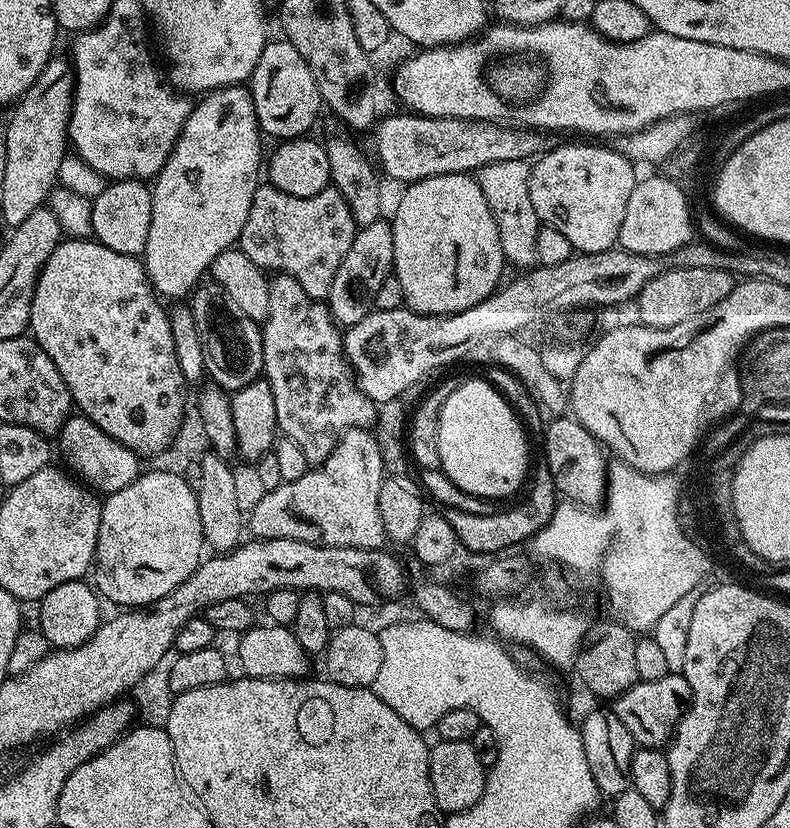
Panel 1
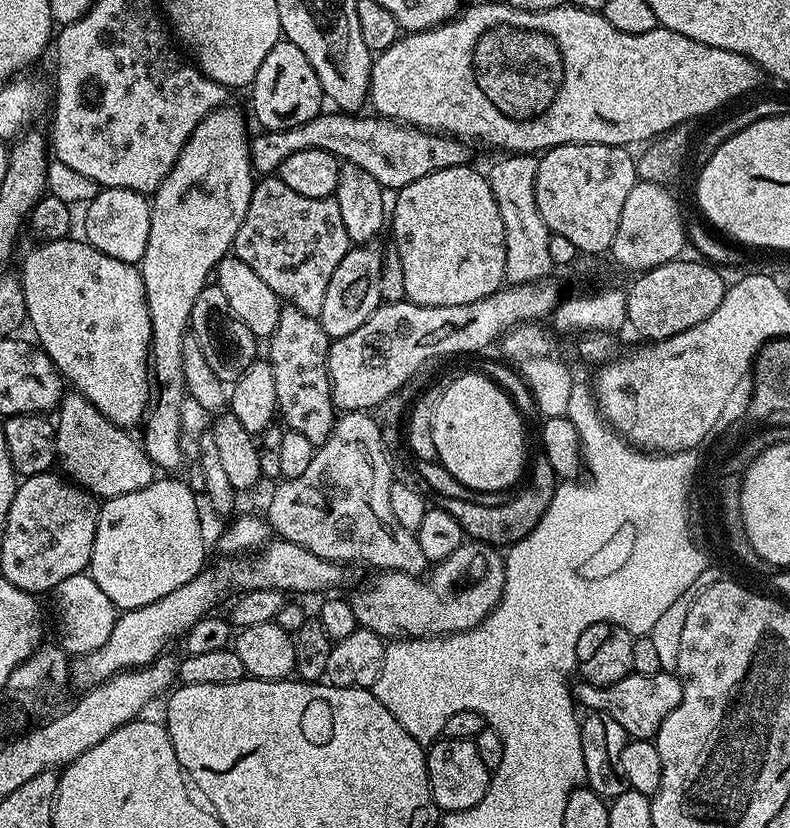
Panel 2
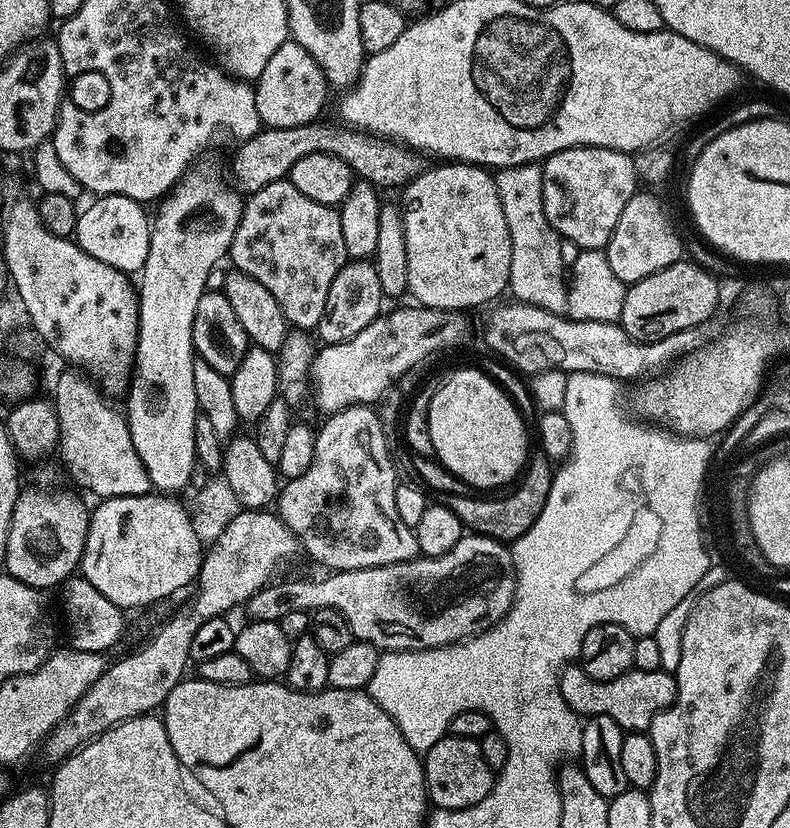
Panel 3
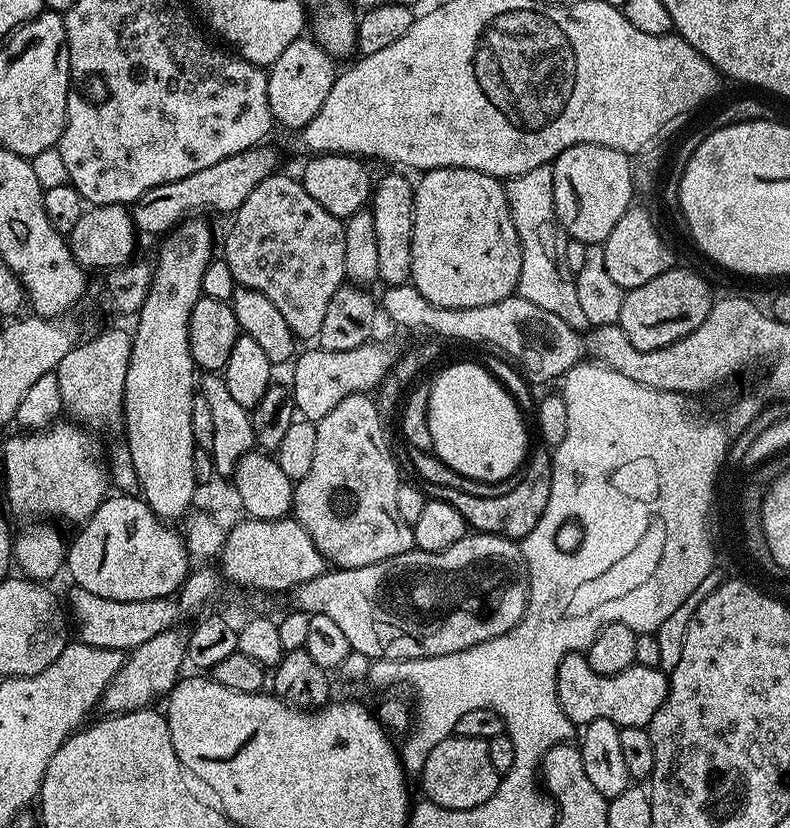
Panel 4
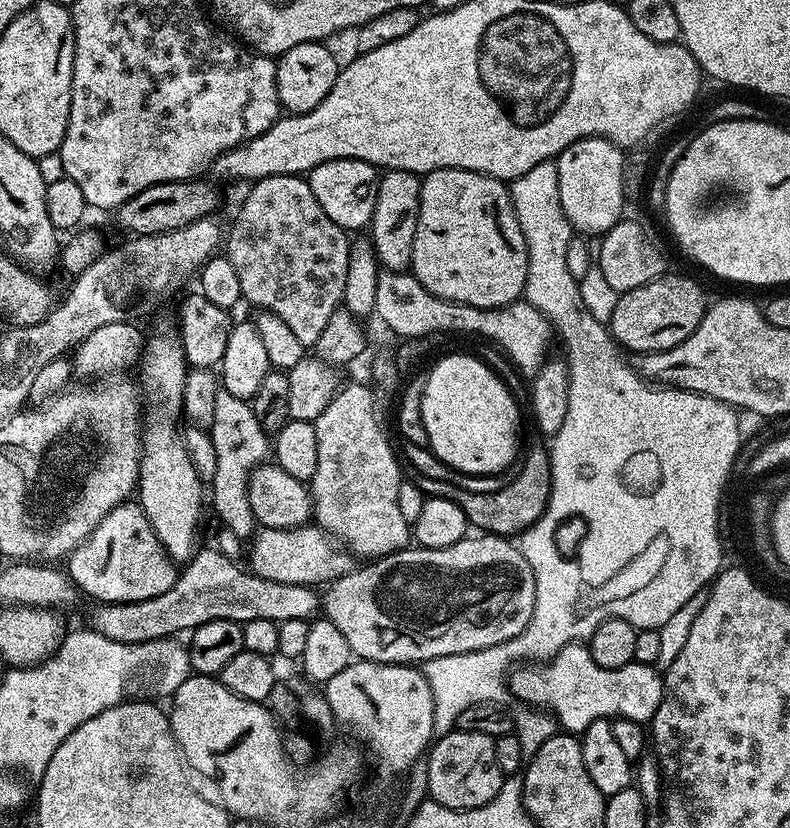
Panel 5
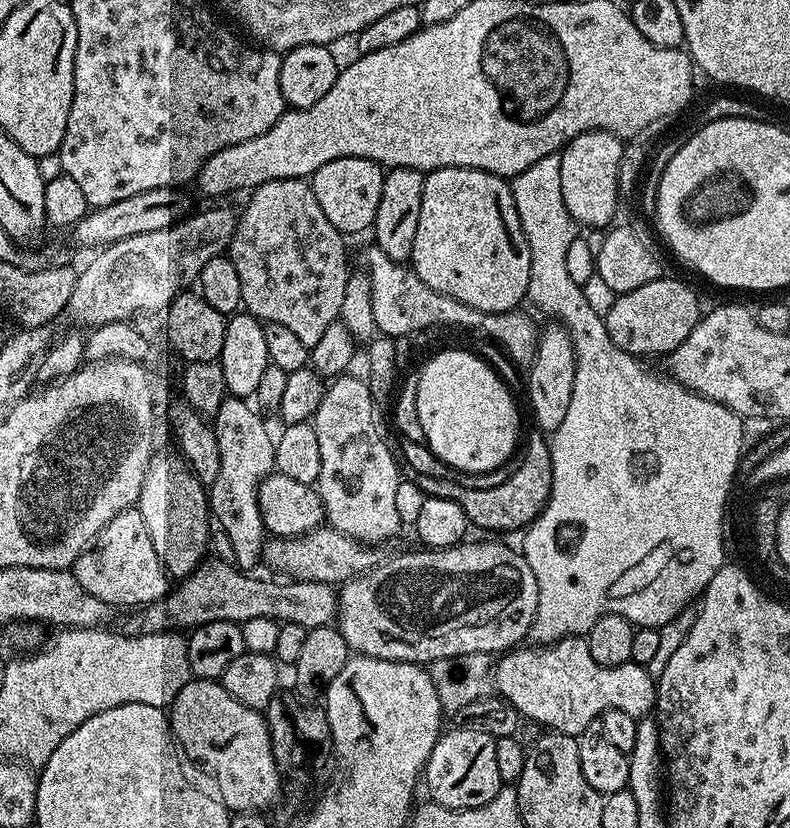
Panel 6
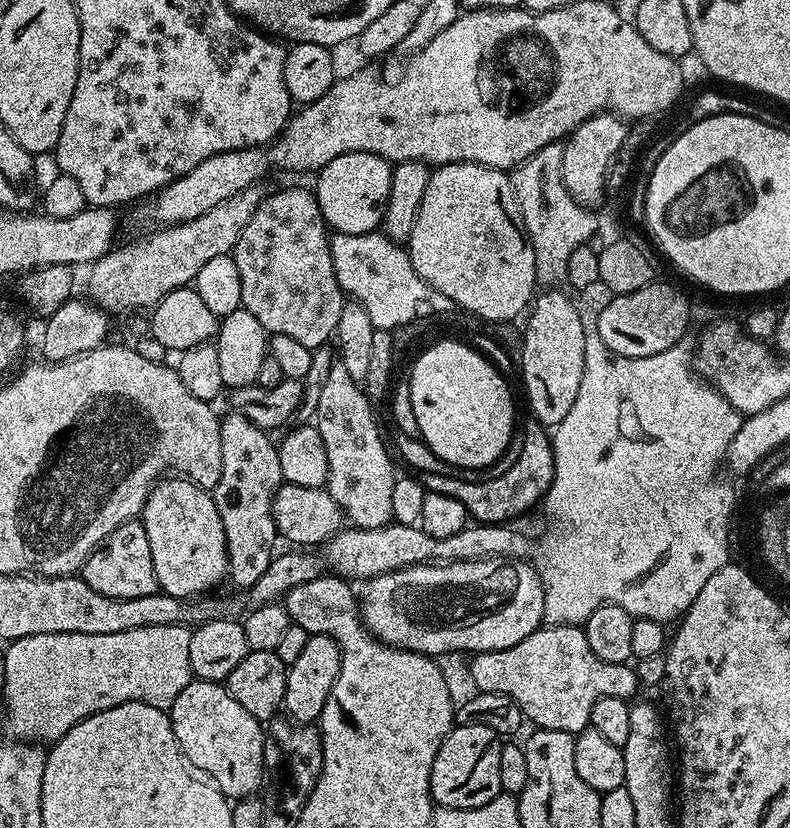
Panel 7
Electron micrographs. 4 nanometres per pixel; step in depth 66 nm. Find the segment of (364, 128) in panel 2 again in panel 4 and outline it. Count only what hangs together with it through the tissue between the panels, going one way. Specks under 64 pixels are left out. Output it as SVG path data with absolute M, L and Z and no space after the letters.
M268 147L248 148L230 158L222 158L222 162L214 162L214 166L210 166L206 170L198 170L198 174L190 174L186 178L178 178L178 182L166 182L162 186L154 186L150 190L146 190L146 194L142 194L142 198L138 198L130 206L132 221L136 224L137 233L149 232L150 235L159 237L161 234L171 232L177 224L195 217L197 214L204 214L207 208L213 208L216 212L228 212L227 214L235 213L240 204L246 202L250 190L254 190L254 186L258 186L258 182L262 182L279 169L276 167L279 166L280 160L276 157L275 150Z

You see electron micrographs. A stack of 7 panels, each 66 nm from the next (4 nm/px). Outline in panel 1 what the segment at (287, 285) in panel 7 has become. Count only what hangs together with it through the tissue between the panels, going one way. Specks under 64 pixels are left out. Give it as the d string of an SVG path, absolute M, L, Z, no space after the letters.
M264 182L264 192L254 194L250 202L252 216L246 214L248 224L248 252L246 258L268 274L283 274L294 278L314 300L327 301L334 270L346 258L350 242L354 242L358 225L350 214L350 206L337 188L329 186L314 198L288 200L290 194Z

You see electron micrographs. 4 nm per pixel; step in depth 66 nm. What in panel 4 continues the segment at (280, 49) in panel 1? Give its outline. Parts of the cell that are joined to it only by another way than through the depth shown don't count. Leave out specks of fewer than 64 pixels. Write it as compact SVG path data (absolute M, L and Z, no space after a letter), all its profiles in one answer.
M301 38L290 42L282 54L267 69L268 101L272 119L284 128L302 130L322 110L322 102L330 95L330 86L334 86L338 75L333 57L311 38Z

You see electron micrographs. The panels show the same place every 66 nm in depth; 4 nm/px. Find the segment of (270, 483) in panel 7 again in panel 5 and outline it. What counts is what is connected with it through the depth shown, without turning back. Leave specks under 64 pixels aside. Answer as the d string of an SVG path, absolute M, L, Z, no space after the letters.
M221 390L214 398L214 426L210 430L210 439L214 442L214 454L218 458L218 467L214 470L214 478L210 482L210 504L212 500L221 522L234 535L251 537L257 523L250 510L248 478L269 455L269 433L262 430L249 401L234 398L234 394Z

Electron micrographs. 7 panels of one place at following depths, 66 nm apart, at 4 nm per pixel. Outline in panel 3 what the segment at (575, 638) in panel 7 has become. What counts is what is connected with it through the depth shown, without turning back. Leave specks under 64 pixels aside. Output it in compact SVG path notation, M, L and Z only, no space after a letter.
M569 666L560 676L562 698L577 716L609 716L618 726L628 732L647 733L654 719L663 708L669 708L676 701L676 678L671 672L631 671L613 680L595 680L586 674L583 667Z

